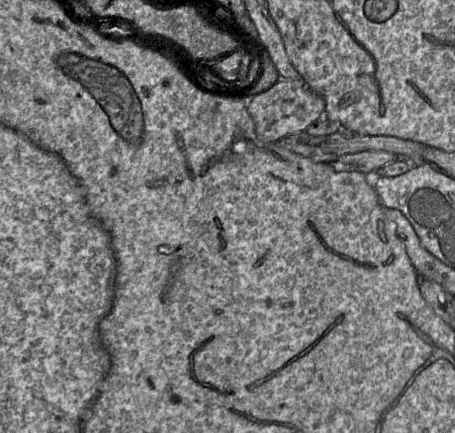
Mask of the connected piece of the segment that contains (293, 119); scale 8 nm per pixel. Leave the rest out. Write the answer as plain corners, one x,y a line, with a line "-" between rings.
303,79
281,80
256,95
243,96
247,111
253,119
255,133
263,144
272,144
289,135
305,131
307,127
321,118
325,118
324,99
310,90

